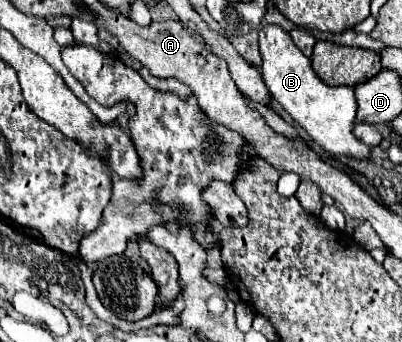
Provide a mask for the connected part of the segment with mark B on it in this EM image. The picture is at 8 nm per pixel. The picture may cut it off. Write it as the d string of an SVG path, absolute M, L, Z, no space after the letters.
M266 25L260 29L260 55L262 55L262 77L270 95L284 107L284 111L332 155L350 155L354 159L368 159L370 147L352 135L356 119L356 97L354 89L340 85L326 85L312 69L310 59L294 45L290 35L280 25Z

